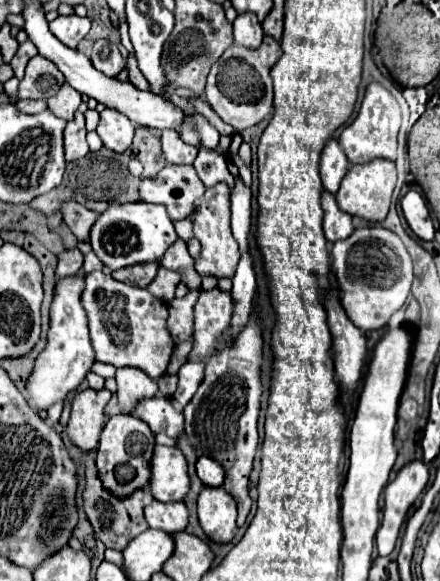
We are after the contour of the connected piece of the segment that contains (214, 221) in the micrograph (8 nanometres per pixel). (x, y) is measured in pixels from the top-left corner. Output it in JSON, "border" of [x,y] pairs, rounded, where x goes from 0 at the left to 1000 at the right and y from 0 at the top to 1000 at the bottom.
{"border":[[[491,315],[486,322],[468,325],[468,332],[441,349],[441,370],[432,370],[432,380],[395,380],[405,408],[427,418],[432,411],[455,415],[455,439],[441,446],[441,463],[455,477],[532,477],[532,460],[541,456],[541,418],[523,398],[523,346],[518,346],[523,325],[514,315]]]}

